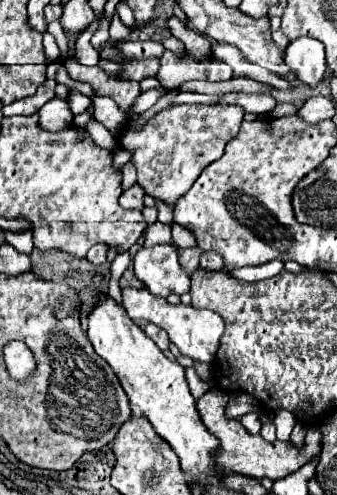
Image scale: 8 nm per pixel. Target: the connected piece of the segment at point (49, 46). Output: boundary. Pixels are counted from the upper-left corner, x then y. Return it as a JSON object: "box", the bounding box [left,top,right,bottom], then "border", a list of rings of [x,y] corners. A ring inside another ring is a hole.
{"box":[44,32,60,62],"border":[[[44,32],[44,54],[49,61],[56,62],[60,58],[60,50],[56,46],[56,40],[50,32]]]}

